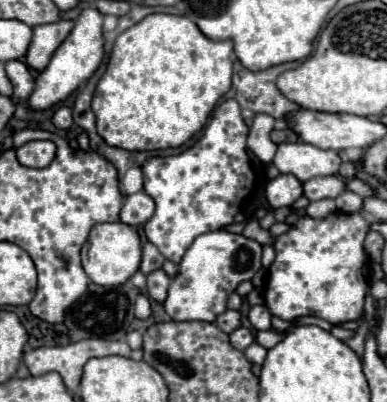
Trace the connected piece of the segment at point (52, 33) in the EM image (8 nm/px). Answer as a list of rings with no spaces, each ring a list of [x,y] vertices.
[[[62,19],[58,23],[34,27],[32,43],[30,43],[30,49],[26,53],[26,65],[32,71],[42,73],[48,67],[50,57],[54,55],[58,45],[66,39],[66,35],[70,33],[70,25],[72,25],[70,21]]]

